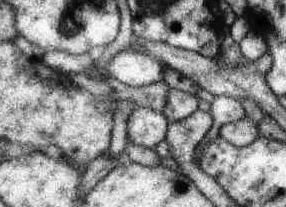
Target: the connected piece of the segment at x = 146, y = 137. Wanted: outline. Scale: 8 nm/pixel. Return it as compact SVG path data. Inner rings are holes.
M136 107L128 116L128 140L132 144L155 149L165 140L168 120L159 110Z

